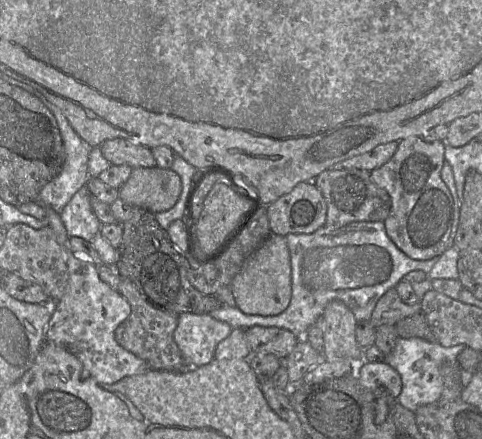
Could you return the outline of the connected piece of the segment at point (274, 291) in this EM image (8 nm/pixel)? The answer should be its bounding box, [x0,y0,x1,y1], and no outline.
[230,234,292,316]

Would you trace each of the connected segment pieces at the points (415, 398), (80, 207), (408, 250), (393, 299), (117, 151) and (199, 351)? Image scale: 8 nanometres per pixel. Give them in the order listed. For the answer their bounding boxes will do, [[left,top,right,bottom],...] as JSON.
[[385,337,465,412],[60,186,102,241],[371,136,453,260],[369,288,421,328],[100,138,156,168],[174,314,232,367]]

